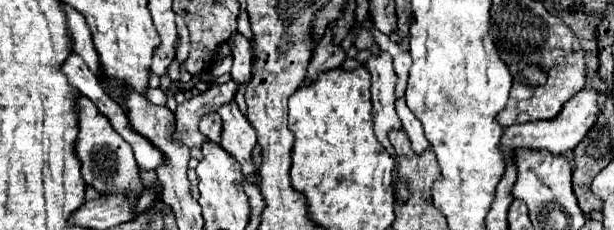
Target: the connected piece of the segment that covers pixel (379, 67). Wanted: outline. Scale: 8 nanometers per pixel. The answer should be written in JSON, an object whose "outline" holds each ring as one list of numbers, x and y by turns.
{"outline":[[381,52,379,56,371,56,367,60,365,68,371,72,371,94,373,94,373,98,371,98,371,102,373,102,371,114,373,114,375,136,385,146,385,150,395,158,395,162,397,162,397,156,393,154,393,148,391,148,389,136,387,136,391,130,401,130,401,120,395,114,395,82,397,82,397,76,395,76,395,70,393,70,393,60,391,60,391,56,387,52]]}

